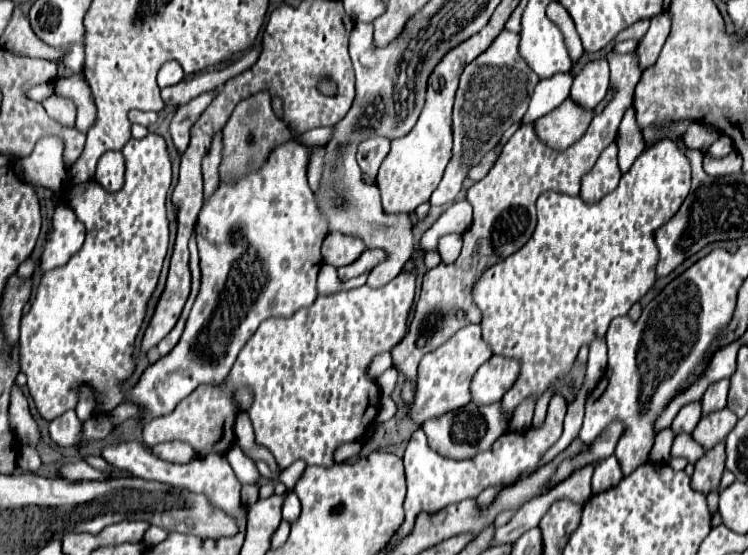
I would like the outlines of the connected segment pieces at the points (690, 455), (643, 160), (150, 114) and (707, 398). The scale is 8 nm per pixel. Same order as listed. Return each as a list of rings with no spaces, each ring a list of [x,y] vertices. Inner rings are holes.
[[[677,435],[673,441],[671,457],[685,457],[689,463],[697,463],[705,455],[705,449],[691,435]]]
[[[661,139],[657,141],[655,145],[651,145],[649,149],[645,149],[637,159],[635,163],[631,165],[631,169],[621,177],[621,183],[619,187],[605,195],[599,203],[585,203],[581,197],[569,197],[569,195],[563,195],[563,193],[543,193],[539,199],[537,199],[537,227],[535,227],[535,233],[531,235],[531,239],[517,251],[513,253],[511,257],[495,263],[495,267],[489,267],[481,279],[477,283],[473,283],[473,301],[475,305],[481,309],[483,313],[483,321],[481,321],[481,327],[483,327],[483,339],[485,343],[491,347],[491,351],[495,355],[503,355],[503,357],[509,357],[509,359],[515,359],[519,361],[521,365],[521,373],[517,377],[517,381],[513,383],[513,387],[503,395],[501,399],[501,409],[505,415],[511,415],[527,397],[541,397],[547,387],[551,387],[557,379],[561,379],[563,375],[567,375],[575,363],[575,357],[579,353],[579,349],[583,345],[591,345],[595,339],[603,339],[607,329],[609,329],[609,323],[611,319],[619,317],[619,315],[627,315],[627,311],[631,309],[631,305],[635,301],[639,301],[655,283],[655,265],[657,265],[657,247],[655,247],[655,241],[653,241],[653,235],[655,235],[655,229],[659,229],[663,223],[667,223],[675,213],[677,209],[681,207],[683,199],[687,197],[689,193],[689,185],[691,185],[691,167],[689,167],[689,161],[687,157],[679,151],[679,147],[671,141],[671,139]]]
[[[133,109],[133,111],[129,113],[129,121],[149,127],[149,125],[153,125],[153,123],[157,121],[157,113],[155,113],[155,111],[137,111],[137,109]]]
[[[721,379],[713,385],[709,385],[709,389],[705,391],[705,395],[701,399],[703,415],[709,415],[713,411],[723,409],[727,403],[727,391],[729,391],[729,379]]]

